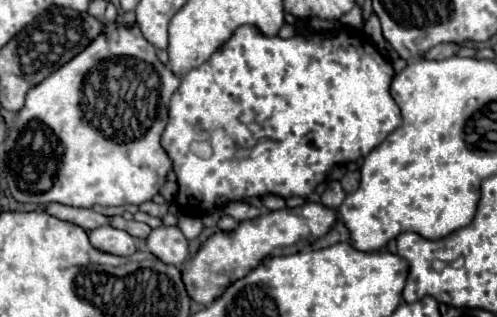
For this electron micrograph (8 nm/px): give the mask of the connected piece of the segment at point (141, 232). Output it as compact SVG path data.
M116 216L116 218L112 218L112 222L110 222L112 226L116 226L116 228L120 228L120 230L126 230L128 234L132 234L132 236L136 236L136 238L148 238L148 234L152 232L152 228L148 226L148 224L144 224L144 222L136 222L136 220L124 220L122 216Z

